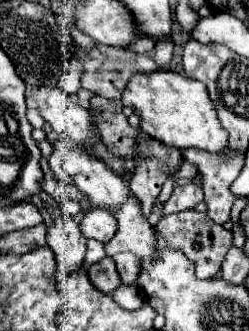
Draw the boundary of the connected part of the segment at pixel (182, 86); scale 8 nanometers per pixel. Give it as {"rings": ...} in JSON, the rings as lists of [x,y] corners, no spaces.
{"rings":[[[153,71],[151,75],[135,75],[123,93],[123,105],[141,117],[141,129],[155,141],[185,151],[199,149],[219,153],[227,149],[229,133],[221,127],[207,87],[175,71]]]}

